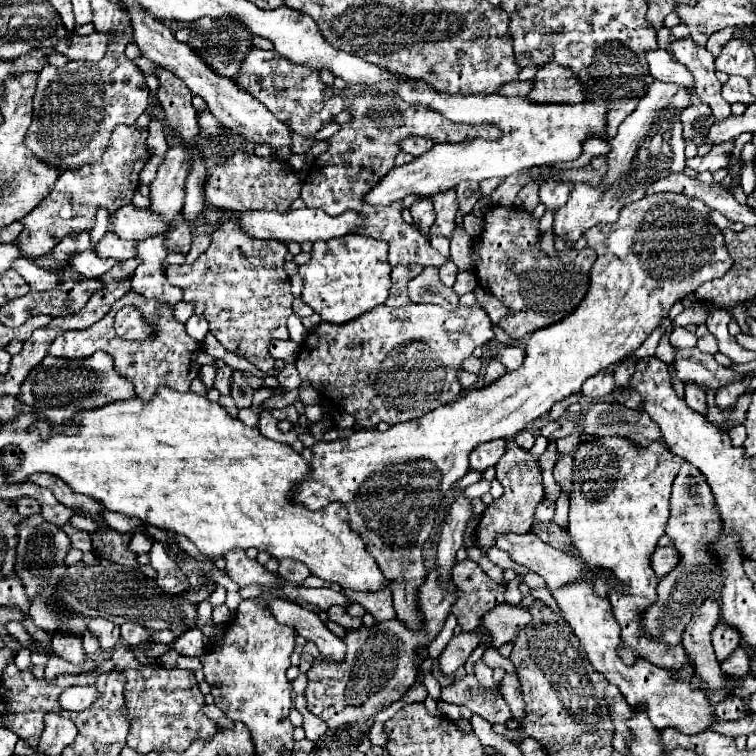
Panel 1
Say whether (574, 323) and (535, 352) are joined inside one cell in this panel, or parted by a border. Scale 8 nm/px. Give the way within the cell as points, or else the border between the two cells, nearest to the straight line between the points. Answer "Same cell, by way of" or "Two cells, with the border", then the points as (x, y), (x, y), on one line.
Same cell, by way of (553, 340)

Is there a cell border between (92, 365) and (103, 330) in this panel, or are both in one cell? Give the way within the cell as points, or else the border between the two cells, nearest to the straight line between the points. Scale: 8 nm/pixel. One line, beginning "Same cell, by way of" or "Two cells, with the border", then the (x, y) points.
Two cells, with the border (66, 358), (83, 359), (87, 356), (92, 356), (95, 352), (103, 351), (113, 358), (114, 367), (119, 374)

